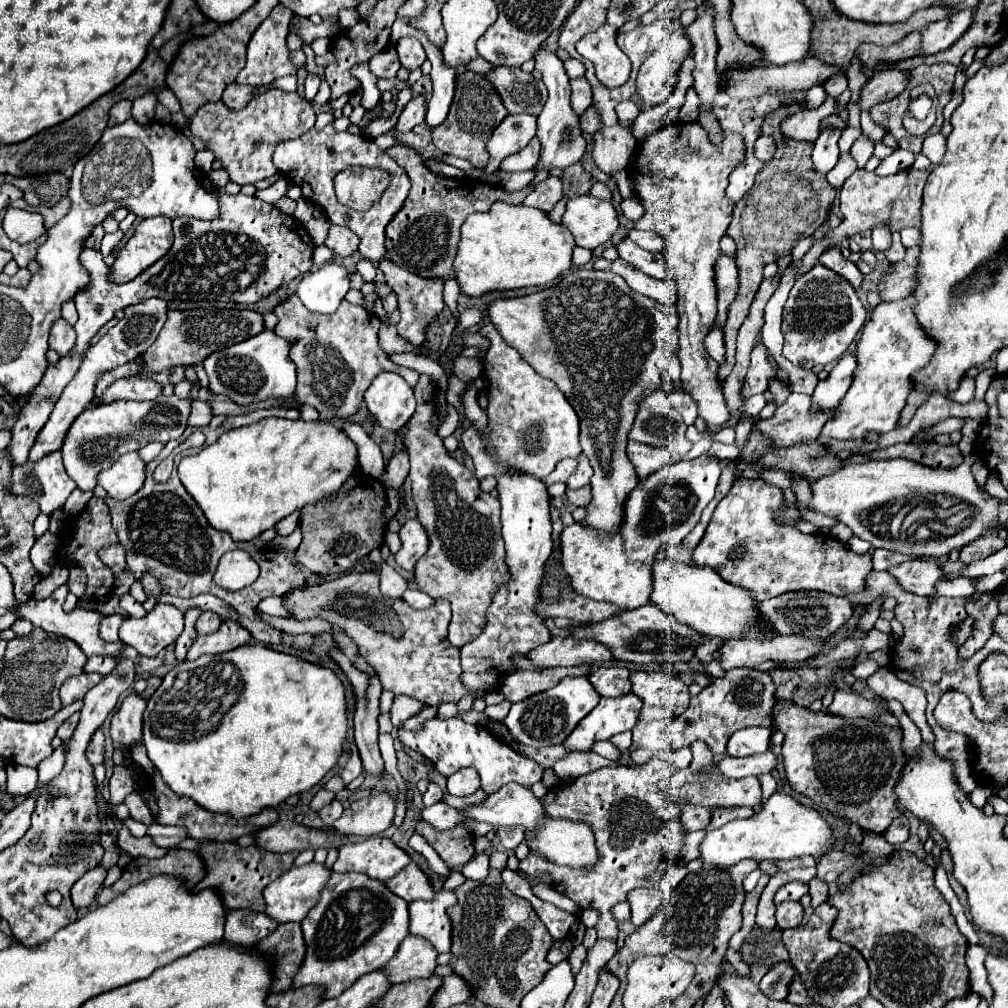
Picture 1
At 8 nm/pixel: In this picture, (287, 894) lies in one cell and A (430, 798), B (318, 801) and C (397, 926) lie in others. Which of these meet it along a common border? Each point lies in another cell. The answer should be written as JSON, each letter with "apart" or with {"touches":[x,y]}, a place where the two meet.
{"A":"apart","B":"apart","C":{"touches":[319,897]}}

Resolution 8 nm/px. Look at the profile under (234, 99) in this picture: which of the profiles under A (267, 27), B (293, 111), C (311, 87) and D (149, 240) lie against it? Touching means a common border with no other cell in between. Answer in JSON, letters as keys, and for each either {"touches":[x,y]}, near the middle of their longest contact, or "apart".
{"A":{"touches":[246,85]},"B":{"touches":[235,109]},"C":"apart","D":"apart"}

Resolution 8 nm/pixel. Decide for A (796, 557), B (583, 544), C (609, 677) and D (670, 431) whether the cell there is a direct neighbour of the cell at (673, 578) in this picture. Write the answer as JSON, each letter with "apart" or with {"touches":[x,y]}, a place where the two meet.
{"A":{"touches":[727,580]},"B":{"touches":[652,579]},"C":"apart","D":"apart"}

